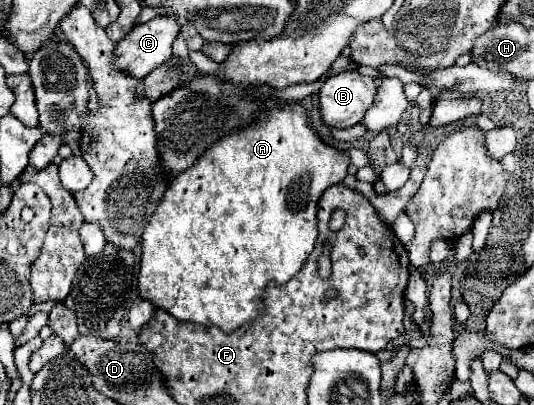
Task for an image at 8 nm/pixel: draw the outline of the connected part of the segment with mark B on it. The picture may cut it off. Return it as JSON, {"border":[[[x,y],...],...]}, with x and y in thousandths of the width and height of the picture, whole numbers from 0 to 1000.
{"border":[[[646,175],[624,190],[612,190],[605,215],[597,220],[597,274],[612,309],[646,319],[665,304],[672,304],[687,274],[687,264],[699,254],[699,240],[706,230],[706,210],[695,190],[680,190],[669,175]]]}

